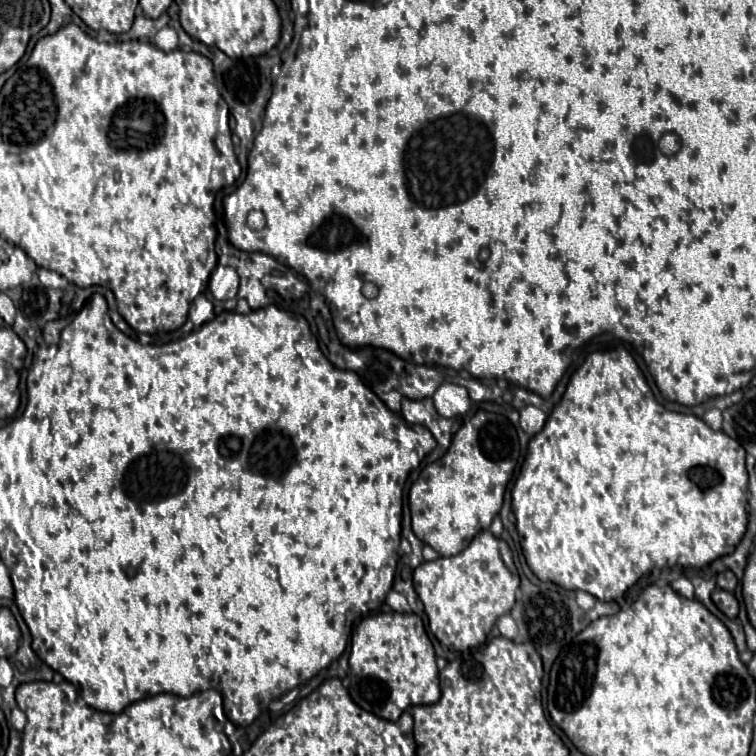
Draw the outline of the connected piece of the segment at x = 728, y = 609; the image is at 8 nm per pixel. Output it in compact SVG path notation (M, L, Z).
M716 589L712 593L712 601L716 603L716 607L730 619L736 619L738 615L738 601L736 597L730 593L730 591L724 591L724 589Z

